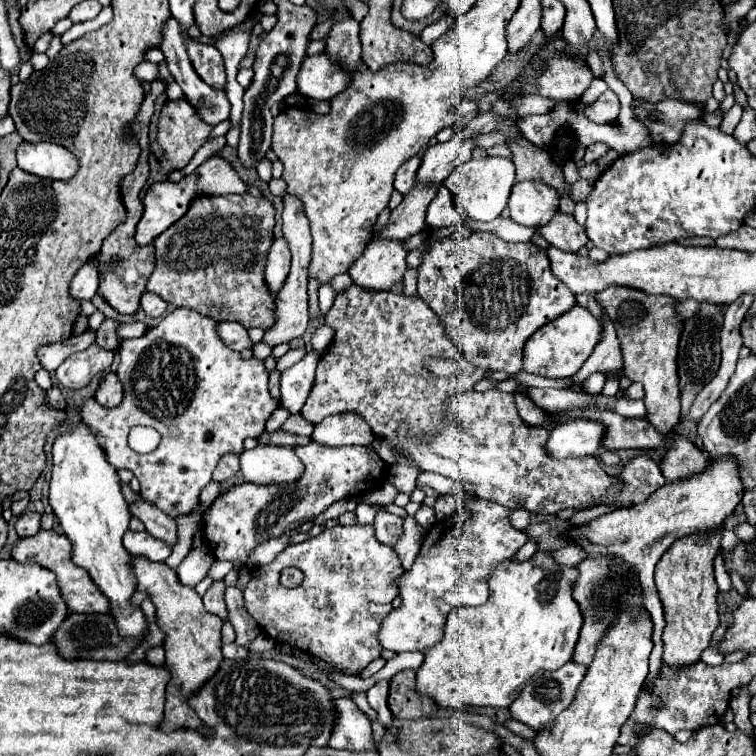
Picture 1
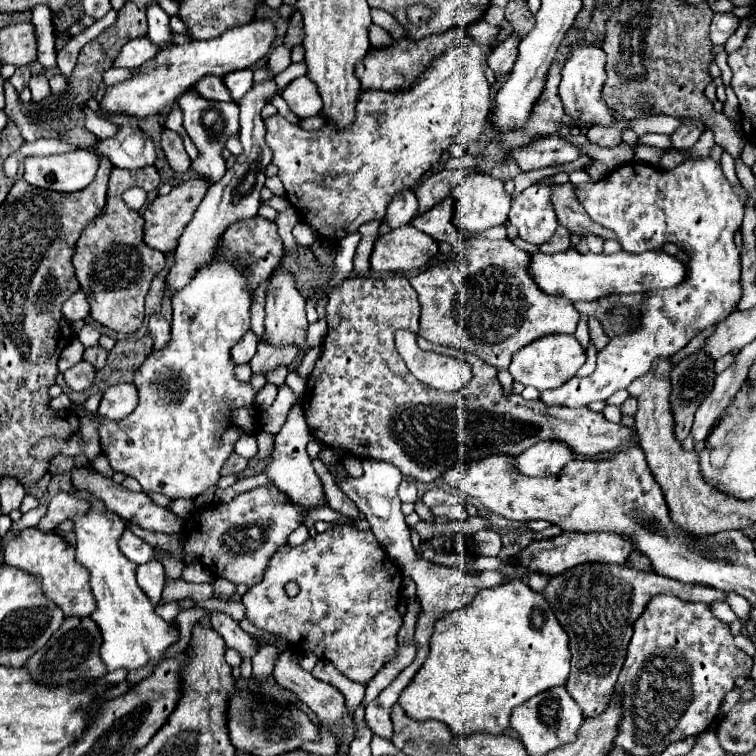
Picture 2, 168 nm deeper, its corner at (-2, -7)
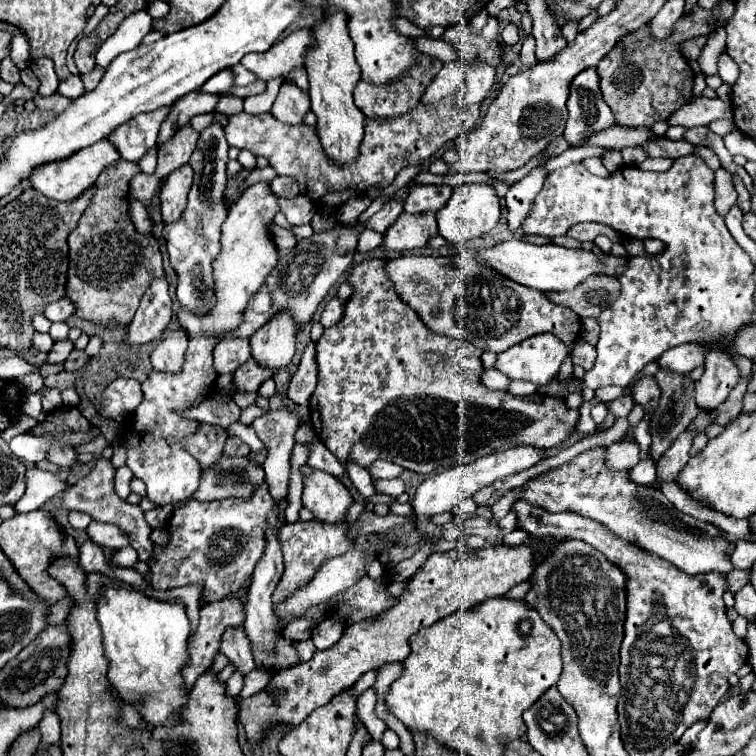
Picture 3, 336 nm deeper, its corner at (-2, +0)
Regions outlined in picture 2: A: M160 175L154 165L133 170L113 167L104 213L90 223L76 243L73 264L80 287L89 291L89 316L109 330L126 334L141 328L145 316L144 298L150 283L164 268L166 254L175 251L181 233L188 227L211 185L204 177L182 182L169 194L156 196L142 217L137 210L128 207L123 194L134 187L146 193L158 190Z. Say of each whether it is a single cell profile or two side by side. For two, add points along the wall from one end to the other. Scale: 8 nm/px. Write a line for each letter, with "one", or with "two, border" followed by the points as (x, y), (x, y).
A: two, border (143, 217), (143, 241), (149, 247), (162, 251), (165, 254)

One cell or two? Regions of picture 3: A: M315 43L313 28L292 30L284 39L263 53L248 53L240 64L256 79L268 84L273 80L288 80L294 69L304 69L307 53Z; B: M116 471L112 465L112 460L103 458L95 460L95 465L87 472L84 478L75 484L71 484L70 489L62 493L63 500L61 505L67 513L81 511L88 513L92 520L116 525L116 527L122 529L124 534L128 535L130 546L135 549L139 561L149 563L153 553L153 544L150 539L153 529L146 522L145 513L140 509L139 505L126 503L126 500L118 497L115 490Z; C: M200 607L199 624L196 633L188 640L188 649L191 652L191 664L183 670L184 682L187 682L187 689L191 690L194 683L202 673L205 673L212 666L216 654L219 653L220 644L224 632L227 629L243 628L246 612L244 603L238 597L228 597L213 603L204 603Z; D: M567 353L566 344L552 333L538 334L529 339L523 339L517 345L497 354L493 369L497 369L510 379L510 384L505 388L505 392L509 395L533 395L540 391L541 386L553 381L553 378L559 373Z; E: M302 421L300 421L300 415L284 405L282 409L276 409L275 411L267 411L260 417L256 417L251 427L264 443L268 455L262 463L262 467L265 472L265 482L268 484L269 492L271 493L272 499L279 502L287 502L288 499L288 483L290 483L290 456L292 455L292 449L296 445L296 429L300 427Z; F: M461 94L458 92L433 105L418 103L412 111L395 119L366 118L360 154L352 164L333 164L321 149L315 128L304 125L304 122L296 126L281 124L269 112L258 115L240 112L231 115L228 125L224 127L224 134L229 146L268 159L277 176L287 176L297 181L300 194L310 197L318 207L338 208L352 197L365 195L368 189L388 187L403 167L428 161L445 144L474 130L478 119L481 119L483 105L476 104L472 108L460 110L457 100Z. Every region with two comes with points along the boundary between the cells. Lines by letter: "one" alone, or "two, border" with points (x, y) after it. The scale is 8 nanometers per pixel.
A: one
B: one
C: one
D: two, border (510, 380), (528, 380), (539, 387)
E: one
F: one

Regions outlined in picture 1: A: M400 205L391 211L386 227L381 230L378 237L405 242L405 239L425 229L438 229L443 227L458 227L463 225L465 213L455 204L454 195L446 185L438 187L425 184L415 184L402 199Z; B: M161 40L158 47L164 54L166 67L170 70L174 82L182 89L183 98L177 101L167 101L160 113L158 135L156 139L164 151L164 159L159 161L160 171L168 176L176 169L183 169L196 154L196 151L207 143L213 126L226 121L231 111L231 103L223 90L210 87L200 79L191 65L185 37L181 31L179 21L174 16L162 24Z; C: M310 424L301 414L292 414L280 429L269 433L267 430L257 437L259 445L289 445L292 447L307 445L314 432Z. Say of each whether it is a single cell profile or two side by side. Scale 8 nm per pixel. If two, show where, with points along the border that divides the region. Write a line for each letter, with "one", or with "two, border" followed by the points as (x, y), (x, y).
A: two, border (438, 187), (437, 193), (427, 205), (425, 211), (424, 222), (427, 228)
B: two, border (183, 98), (193, 107), (196, 114), (202, 120), (212, 126)
C: two, border (280, 428), (296, 435), (310, 438)

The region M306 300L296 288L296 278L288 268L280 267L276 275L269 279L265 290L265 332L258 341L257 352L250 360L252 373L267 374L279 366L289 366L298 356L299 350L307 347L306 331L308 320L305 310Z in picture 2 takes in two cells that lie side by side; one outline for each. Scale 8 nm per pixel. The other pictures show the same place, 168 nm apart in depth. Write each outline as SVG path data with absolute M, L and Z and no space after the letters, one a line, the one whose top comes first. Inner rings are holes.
M280 267L276 275L269 279L265 290L265 332L263 339L271 344L296 344L298 349L305 351L307 347L306 331L308 320L305 310L306 300L296 288L296 278L288 268Z
M259 339L257 352L250 360L252 373L267 374L279 366L289 366L292 360L298 356L298 346L296 344L277 345L271 344L268 340Z

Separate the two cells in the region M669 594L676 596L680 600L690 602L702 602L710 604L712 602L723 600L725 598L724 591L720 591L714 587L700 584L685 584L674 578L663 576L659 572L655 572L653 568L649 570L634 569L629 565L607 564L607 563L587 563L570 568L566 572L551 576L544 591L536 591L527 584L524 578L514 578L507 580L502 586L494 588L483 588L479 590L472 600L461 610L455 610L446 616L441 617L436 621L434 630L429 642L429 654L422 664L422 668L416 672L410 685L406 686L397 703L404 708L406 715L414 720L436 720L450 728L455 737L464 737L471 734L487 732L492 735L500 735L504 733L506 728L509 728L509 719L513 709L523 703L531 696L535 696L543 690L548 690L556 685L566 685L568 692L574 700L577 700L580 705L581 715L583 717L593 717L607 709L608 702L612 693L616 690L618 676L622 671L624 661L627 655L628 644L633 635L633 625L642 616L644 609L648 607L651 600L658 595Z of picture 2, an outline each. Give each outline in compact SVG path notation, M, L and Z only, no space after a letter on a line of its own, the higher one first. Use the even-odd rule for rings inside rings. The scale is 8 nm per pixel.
M596 562L578 565L566 572L551 576L543 593L547 596L554 613L556 613L556 618L569 636L571 670L565 685L569 694L580 705L583 717L597 716L607 709L624 665L628 644L630 644L633 635L633 625L642 616L644 609L648 607L649 602L655 596L669 594L680 598L680 600L707 604L718 600L724 601L725 598L724 591L717 588L708 587L708 585L685 584L674 580L674 578L663 576L659 572L655 572L653 568L649 570L634 569L629 565Z
M514 578L502 586L479 590L472 603L436 621L429 654L397 703L408 717L439 721L448 726L455 737L480 732L500 735L509 728L513 709L543 690L565 685L570 670L569 636L556 618L547 596L530 587L524 578Z

